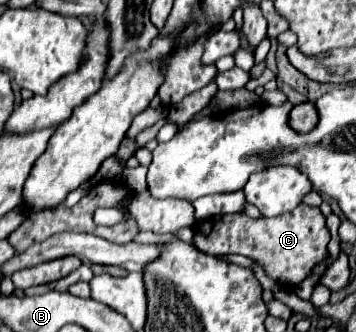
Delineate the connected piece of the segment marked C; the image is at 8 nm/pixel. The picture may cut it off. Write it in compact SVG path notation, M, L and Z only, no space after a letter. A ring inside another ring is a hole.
M304 204L276 218L250 218L246 214L212 216L198 224L198 232L194 238L194 246L210 256L242 254L258 260L266 268L268 276L272 276L278 284L286 288L294 288L320 260L324 260L328 242L330 232L326 228L326 216L320 212L320 208Z

